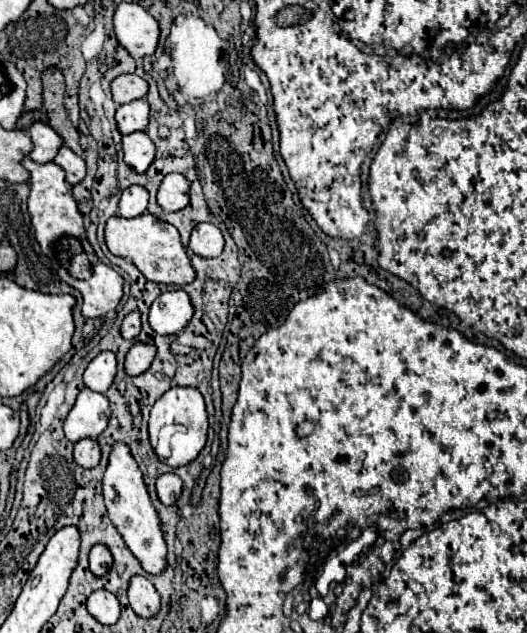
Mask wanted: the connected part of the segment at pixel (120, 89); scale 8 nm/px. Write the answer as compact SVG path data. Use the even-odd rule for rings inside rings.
M122 74L112 80L112 100L116 104L128 104L148 94L148 82L136 74Z

